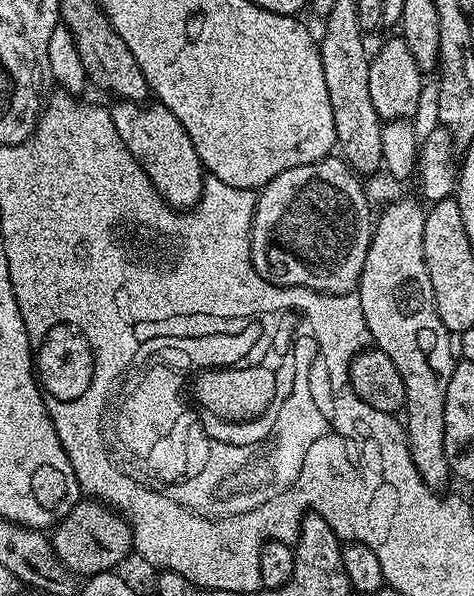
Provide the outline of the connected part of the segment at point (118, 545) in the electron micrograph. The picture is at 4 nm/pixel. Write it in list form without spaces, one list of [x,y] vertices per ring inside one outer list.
[[[86,498],[53,529],[52,543],[60,562],[71,574],[78,578],[93,578],[101,572],[115,571],[119,567],[117,564],[126,555],[131,555],[134,539],[130,523],[109,504]]]

